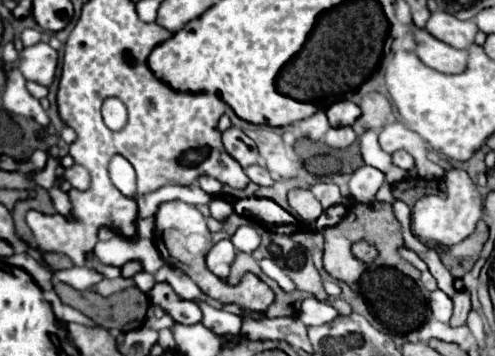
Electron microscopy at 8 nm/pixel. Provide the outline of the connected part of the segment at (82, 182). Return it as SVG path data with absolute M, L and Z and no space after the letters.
M72 165L68 169L64 169L64 177L72 183L72 187L84 191L90 187L90 177L88 177L88 171L82 167L82 165Z

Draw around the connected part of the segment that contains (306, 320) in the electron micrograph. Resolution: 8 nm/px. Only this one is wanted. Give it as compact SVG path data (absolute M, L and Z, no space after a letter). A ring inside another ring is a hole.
M314 297L306 299L300 307L300 321L308 327L312 325L324 325L324 323L330 323L338 317L338 311L326 303L326 301L318 301Z

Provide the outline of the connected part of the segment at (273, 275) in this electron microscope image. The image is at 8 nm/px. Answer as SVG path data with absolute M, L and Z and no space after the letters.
M262 259L262 261L260 261L260 267L262 267L262 271L264 271L270 279L274 279L284 291L294 291L294 289L296 289L296 285L284 275L284 271L282 271L272 259Z

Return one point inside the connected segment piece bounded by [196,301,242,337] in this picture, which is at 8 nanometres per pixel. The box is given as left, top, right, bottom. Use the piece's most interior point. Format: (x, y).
(223, 323)

